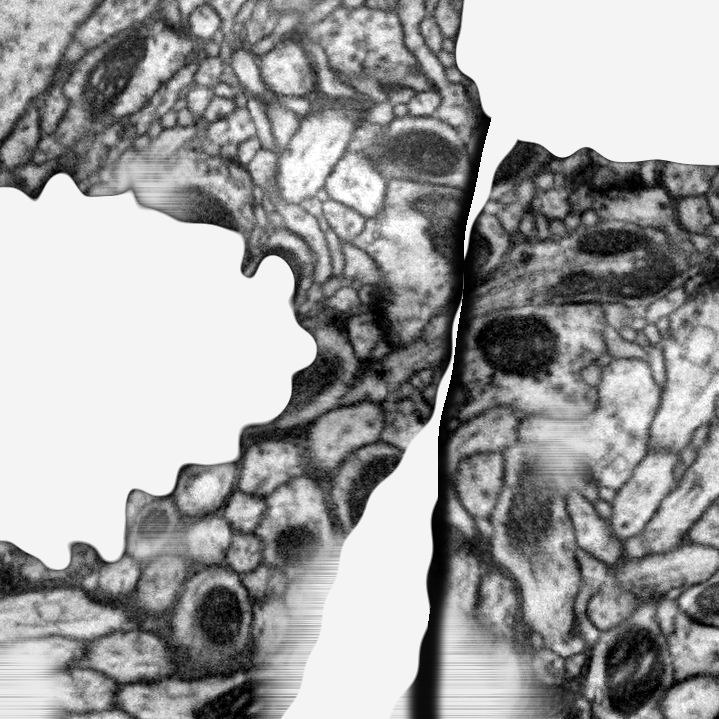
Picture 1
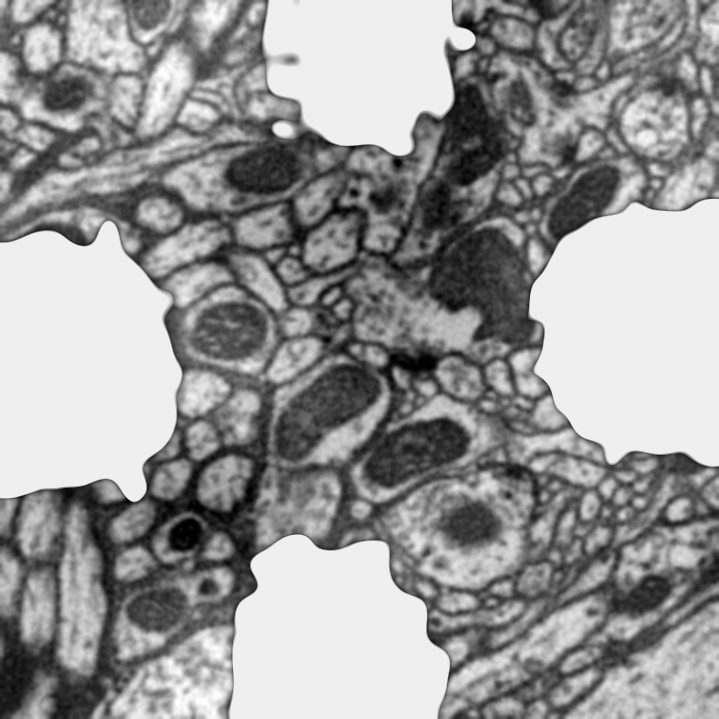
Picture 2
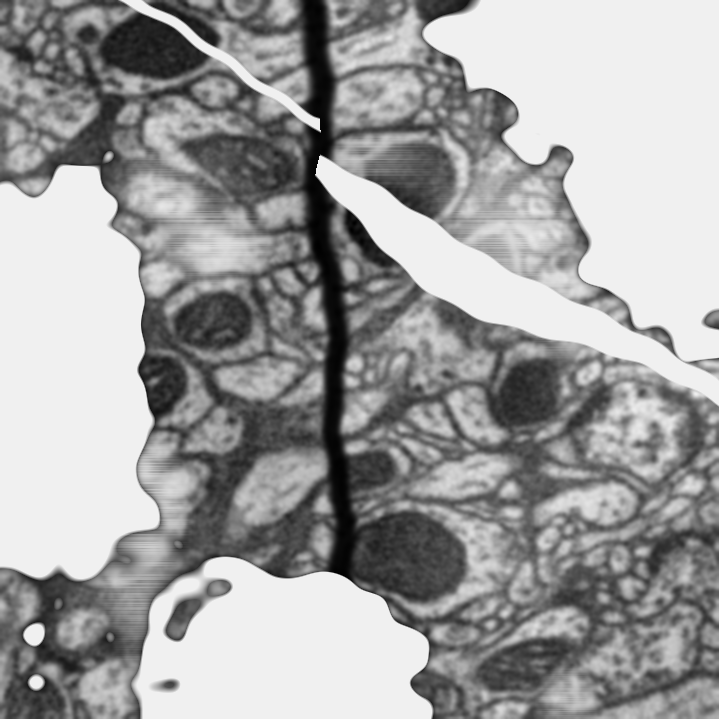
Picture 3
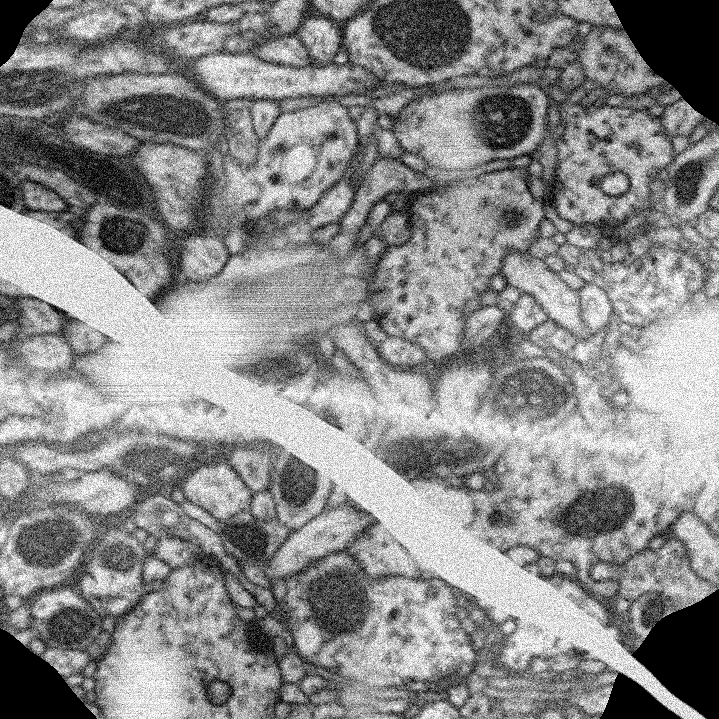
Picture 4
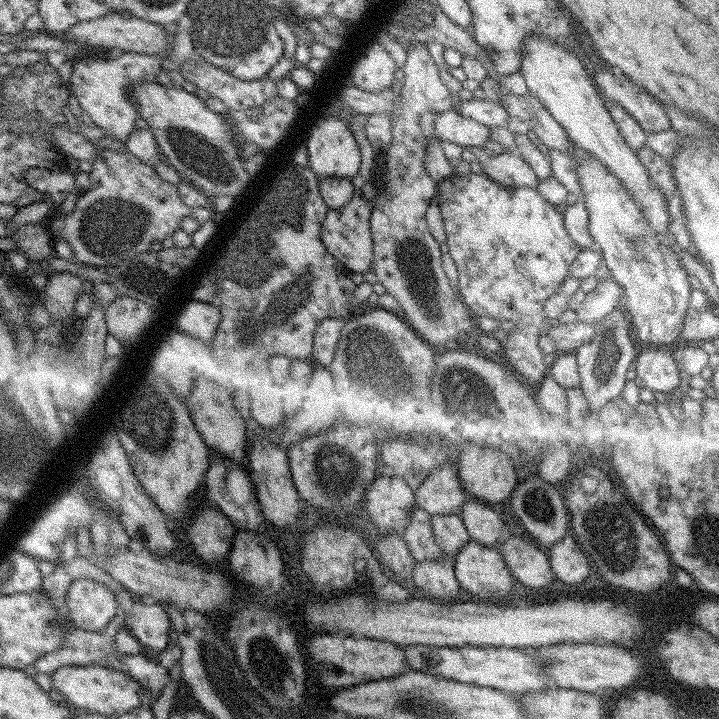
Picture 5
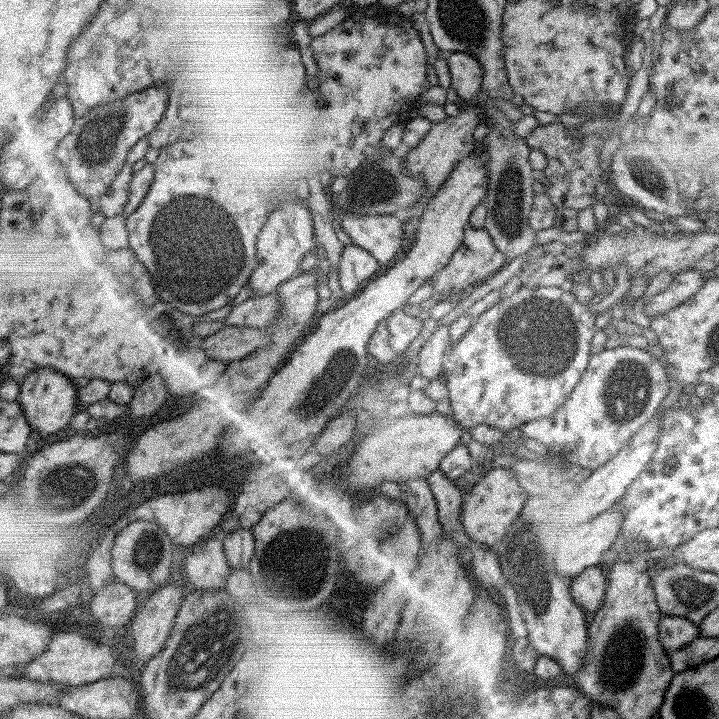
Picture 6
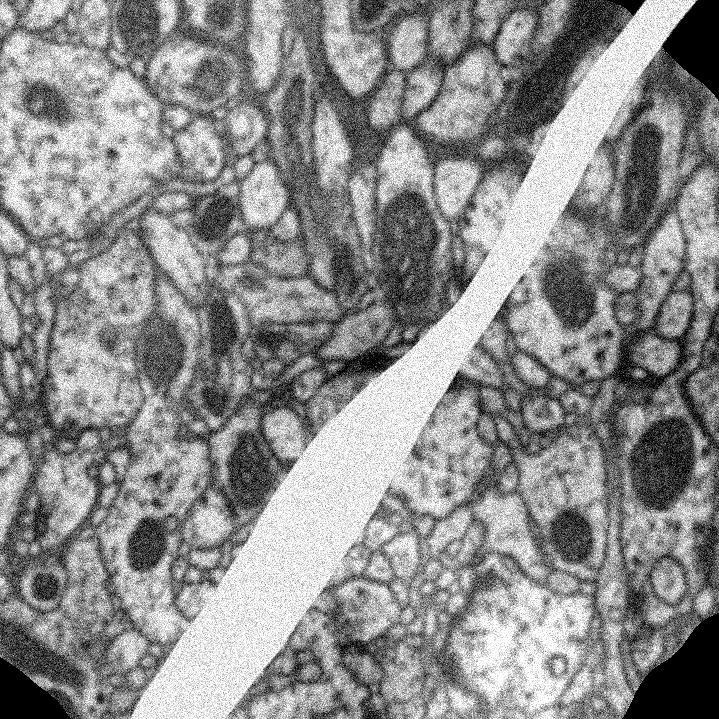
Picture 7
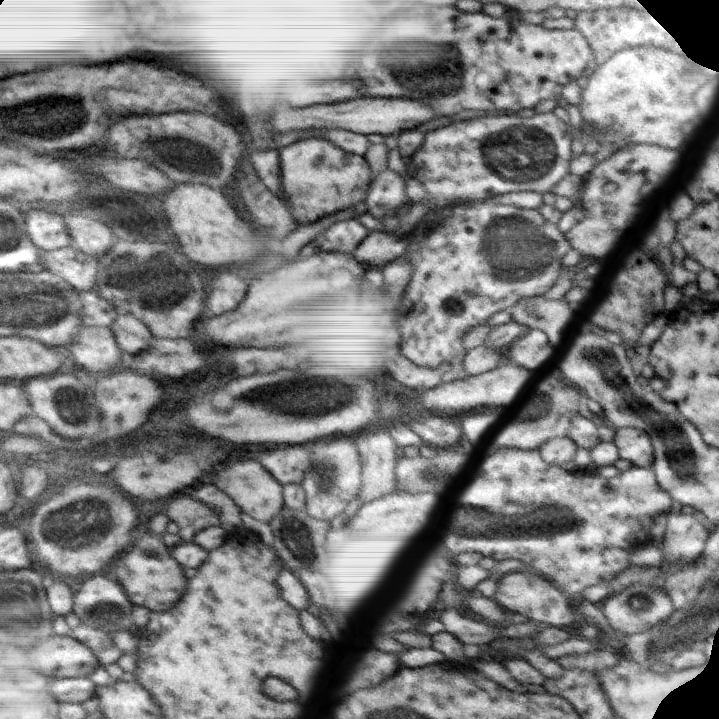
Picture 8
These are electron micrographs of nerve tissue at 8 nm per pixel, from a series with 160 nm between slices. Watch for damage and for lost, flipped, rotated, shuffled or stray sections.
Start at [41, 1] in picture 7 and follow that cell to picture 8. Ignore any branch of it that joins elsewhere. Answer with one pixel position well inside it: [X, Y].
[128, 705]

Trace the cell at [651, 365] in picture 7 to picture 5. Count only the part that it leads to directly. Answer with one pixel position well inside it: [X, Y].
[90, 605]

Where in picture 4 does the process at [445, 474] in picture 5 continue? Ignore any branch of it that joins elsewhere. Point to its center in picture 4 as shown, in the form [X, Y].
[86, 336]

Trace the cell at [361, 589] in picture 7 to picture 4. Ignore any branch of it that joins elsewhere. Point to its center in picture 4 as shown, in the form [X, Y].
[596, 309]

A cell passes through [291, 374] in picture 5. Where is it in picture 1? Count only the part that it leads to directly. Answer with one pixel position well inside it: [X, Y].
[411, 418]

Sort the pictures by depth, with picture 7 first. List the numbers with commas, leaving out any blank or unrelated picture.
7, 4, 8, 6, 3, 1, 2, 5

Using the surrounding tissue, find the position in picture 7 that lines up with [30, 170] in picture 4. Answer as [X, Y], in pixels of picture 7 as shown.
[545, 35]

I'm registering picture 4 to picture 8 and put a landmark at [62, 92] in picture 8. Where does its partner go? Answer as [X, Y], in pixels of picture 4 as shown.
[64, 65]

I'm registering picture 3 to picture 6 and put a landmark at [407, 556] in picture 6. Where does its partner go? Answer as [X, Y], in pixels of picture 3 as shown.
[197, 289]

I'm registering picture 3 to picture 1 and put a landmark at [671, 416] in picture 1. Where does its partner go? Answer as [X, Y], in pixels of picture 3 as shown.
[362, 56]

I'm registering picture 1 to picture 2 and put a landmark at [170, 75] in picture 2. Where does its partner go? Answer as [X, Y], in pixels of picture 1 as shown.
[650, 574]

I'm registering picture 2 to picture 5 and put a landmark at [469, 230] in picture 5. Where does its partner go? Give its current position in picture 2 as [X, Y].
[473, 496]

